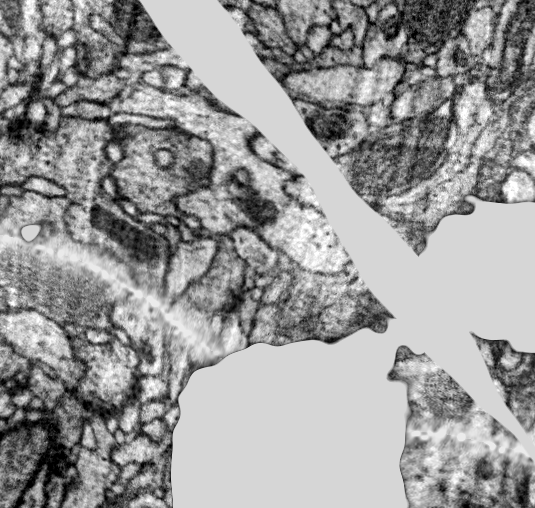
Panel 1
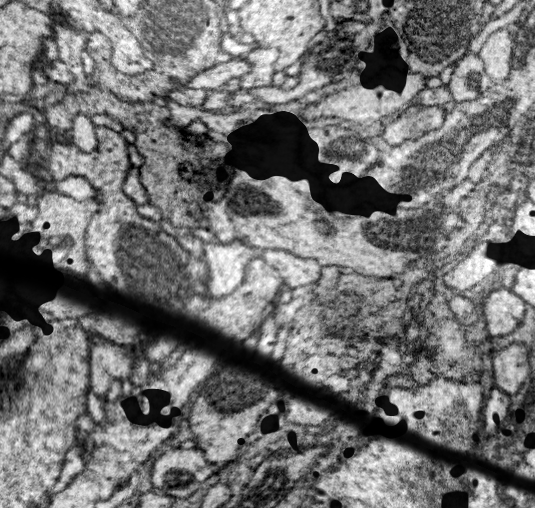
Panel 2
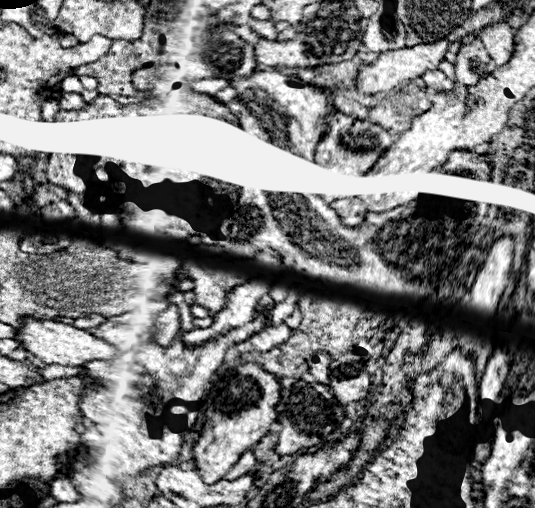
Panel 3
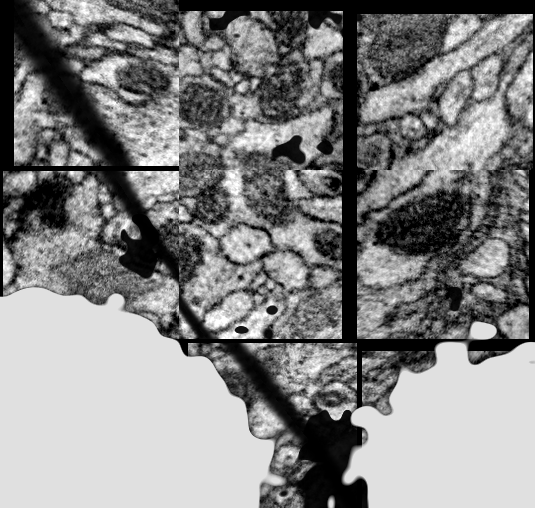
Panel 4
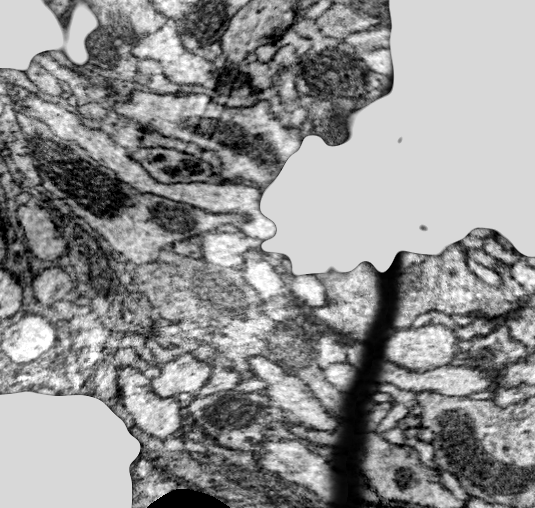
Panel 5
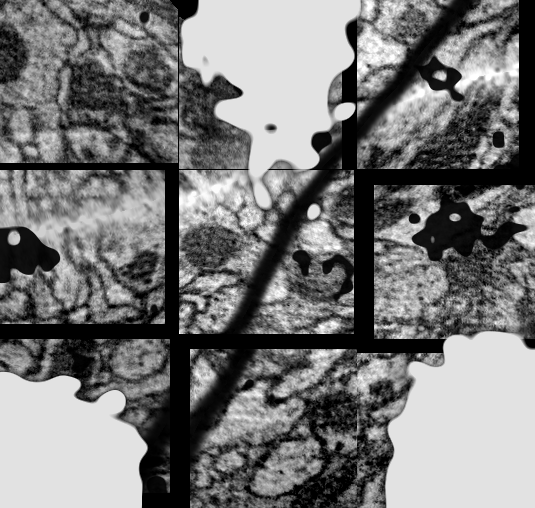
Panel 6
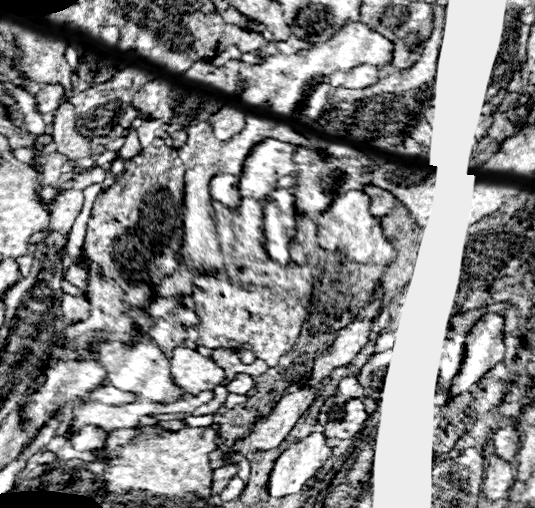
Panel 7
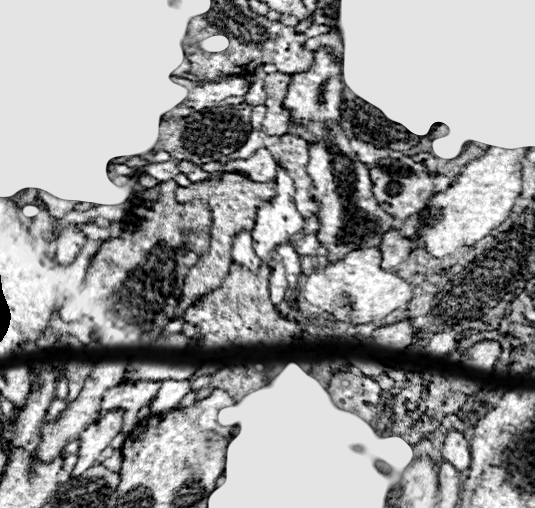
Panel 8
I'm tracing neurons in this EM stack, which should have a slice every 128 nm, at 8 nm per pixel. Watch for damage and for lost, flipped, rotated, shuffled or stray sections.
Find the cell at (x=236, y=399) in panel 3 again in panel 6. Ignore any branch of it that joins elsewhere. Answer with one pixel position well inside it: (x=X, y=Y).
(x=322, y=359)

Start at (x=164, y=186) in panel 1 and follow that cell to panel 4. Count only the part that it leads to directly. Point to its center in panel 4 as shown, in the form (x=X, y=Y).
(x=160, y=150)

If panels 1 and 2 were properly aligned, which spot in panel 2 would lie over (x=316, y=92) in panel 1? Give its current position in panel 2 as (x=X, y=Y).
(x=306, y=118)

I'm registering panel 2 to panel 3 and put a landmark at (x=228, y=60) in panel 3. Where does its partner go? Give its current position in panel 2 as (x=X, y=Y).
(x=232, y=99)

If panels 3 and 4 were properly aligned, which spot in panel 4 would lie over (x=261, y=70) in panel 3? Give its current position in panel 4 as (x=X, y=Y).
(x=232, y=119)

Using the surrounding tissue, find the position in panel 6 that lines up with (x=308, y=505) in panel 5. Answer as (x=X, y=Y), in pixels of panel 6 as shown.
(x=269, y=499)

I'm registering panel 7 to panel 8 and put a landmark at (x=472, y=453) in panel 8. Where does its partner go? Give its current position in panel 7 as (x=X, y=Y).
(x=516, y=466)

